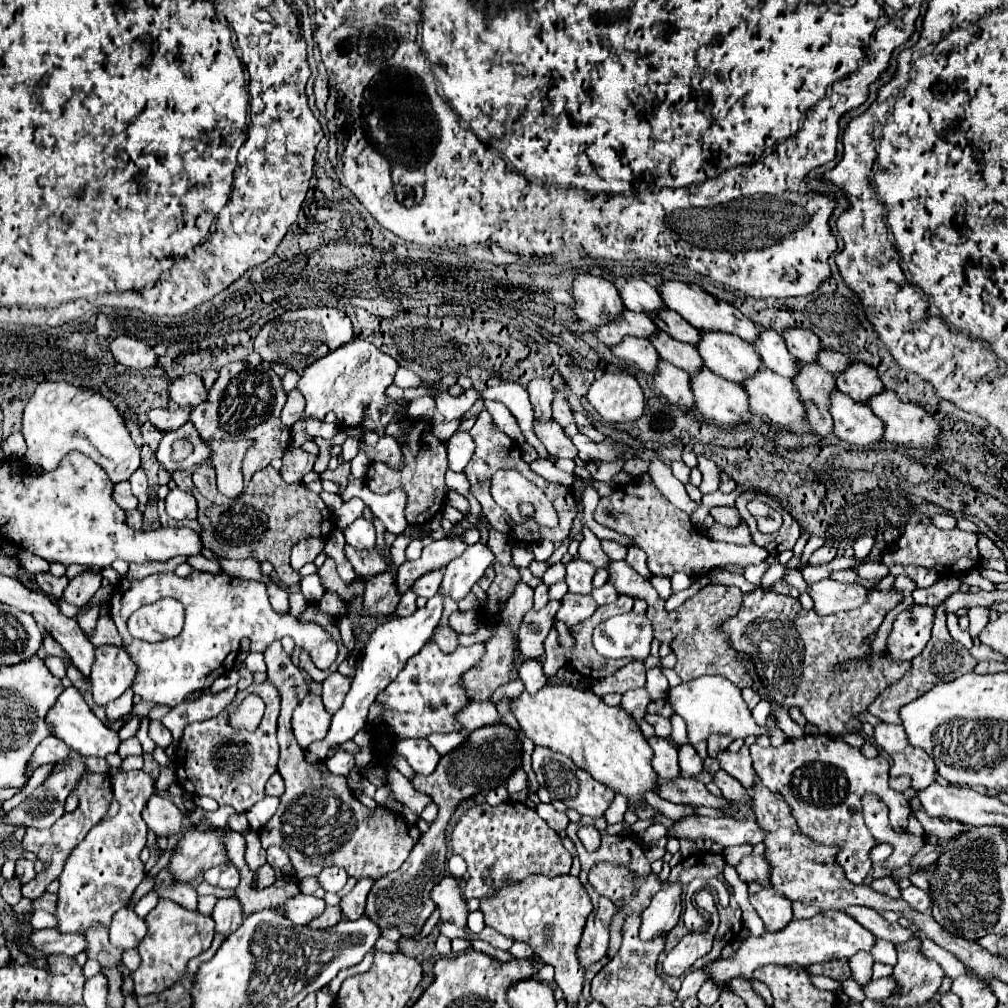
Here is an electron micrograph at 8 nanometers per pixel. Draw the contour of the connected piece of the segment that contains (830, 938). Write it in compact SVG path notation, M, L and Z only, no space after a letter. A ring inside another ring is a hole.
M820 912L810 920L790 920L782 930L778 930L778 934L764 934L760 938L750 936L748 940L742 942L734 958L712 960L706 964L706 970L710 972L712 980L728 982L734 976L752 978L752 972L764 964L780 964L780 966L798 964L806 968L810 964L818 964L834 958L852 958L860 950L870 952L874 944L876 944L876 936L846 912Z

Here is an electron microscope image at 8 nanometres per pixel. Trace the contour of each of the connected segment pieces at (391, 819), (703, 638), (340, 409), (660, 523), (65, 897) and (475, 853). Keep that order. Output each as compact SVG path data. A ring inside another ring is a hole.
M272 642L264 650L264 658L268 666L268 678L282 696L282 708L278 716L278 772L286 782L286 792L280 796L276 814L260 828L262 846L284 848L296 868L298 878L318 876L326 866L340 866L348 876L354 876L356 880L376 880L392 870L398 870L416 844L408 834L406 820L384 806L368 810L348 788L344 776L332 774L324 762L310 764L306 760L304 750L298 746L290 726L294 708L310 692L306 678L302 670L292 664L290 656L284 654L280 642Z
M624 560L610 562L608 572L610 572L610 582L616 586L616 590L620 594L640 596L642 600L648 602L646 616L650 618L650 622L654 626L654 638L658 638L660 642L668 642L672 652L678 656L678 664L674 670L682 680L692 680L694 676L704 676L704 674L716 674L716 676L724 676L740 690L752 688L752 676L742 666L738 652L730 646L730 638L726 638L726 634L720 630L722 622L726 618L732 618L734 612L738 614L738 610L742 606L740 588L736 588L736 586L704 586L698 592L698 598L694 594L682 606L668 612L668 610L664 610L664 600L658 596L658 592L652 588L652 584L646 578L642 578L634 568L630 568Z
M358 338L350 340L346 346L334 350L332 354L326 354L326 358L318 358L318 362L312 362L310 366L306 366L306 370L300 372L296 390L306 400L302 420L324 420L328 412L334 412L338 416L340 428L358 426L364 418L372 418L378 422L380 408L388 402L394 402L384 392L392 384L396 370L398 362L394 362L394 358L390 358L388 354L380 352L374 344Z
M634 480L626 486L618 486L610 496L600 498L594 518L598 524L606 528L630 536L634 540L634 546L642 548L648 554L648 568L654 576L670 578L674 572L686 572L688 576L696 578L724 564L740 564L740 566L760 564L768 556L768 552L756 544L738 546L738 544L708 540L706 536L698 536L698 528L692 526L690 516L678 510L676 506L672 506L652 482ZM608 512L614 512L614 518L610 518Z
M132 770L132 772L118 772L118 774L110 774L110 784L112 784L112 792L114 798L120 802L120 812L112 818L102 818L88 834L86 838L70 852L70 856L66 858L64 870L58 876L60 882L60 890L58 890L58 910L56 910L56 930L66 934L66 932L86 932L94 926L106 926L110 928L112 916L120 910L130 906L132 894L138 888L138 884L144 880L146 872L144 872L144 862L140 860L140 852L146 846L146 832L148 826L142 820L140 812L146 806L148 798L154 792L154 780L142 772L142 770Z
M506 802L500 806L478 804L468 810L452 832L452 850L468 864L470 880L466 882L464 890L464 896L468 900L496 894L502 886L518 884L530 874L552 878L562 876L568 874L572 866L572 856L562 846L558 832L548 828L548 824L536 814L536 810L520 802ZM486 870L492 874L492 886L486 886L482 882L482 874Z

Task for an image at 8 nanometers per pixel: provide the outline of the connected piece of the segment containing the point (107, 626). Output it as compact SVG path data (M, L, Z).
M100 616L98 618L98 624L94 628L94 632L88 636L88 640L98 648L98 646L120 646L120 648L126 648L112 618L110 616Z

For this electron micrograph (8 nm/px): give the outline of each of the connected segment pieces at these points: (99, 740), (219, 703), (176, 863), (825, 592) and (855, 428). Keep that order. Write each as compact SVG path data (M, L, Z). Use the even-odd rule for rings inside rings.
M70 686L66 688L58 700L56 700L56 706L50 710L46 722L52 726L52 732L54 736L58 736L60 740L64 740L72 750L80 752L82 756L98 756L98 758L106 758L108 754L116 754L118 752L118 746L120 746L120 738L118 738L118 732L104 726L88 708L80 708L80 704L86 704L80 696L80 692Z
M228 686L222 692L216 694L202 694L200 698L192 700L192 702L182 702L178 706L174 706L164 718L162 724L172 732L172 742L178 742L182 736L182 730L190 724L190 722L202 722L208 718L218 716L234 698L236 694L236 686Z
M188 830L176 846L176 854L170 858L170 872L178 882L192 882L200 872L212 866L228 862L226 848L222 844L222 830Z
M830 578L808 584L810 588L810 596L814 600L814 612L818 614L836 614L840 610L850 610L850 608L858 608L866 602L868 590L864 590L858 584L842 584L842 582L834 582Z
M840 390L830 394L830 416L834 420L834 434L858 448L874 448L882 442L884 424L872 414L864 402L846 398Z

